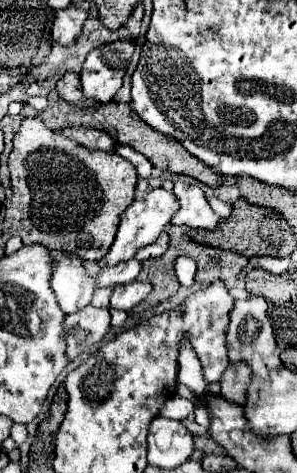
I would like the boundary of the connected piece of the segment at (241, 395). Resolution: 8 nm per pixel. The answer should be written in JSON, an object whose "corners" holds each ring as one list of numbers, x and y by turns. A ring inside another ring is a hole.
{"corners":[[230,363,220,379,220,393,224,399,244,405,246,403,246,387,252,379,250,367,246,363]]}

